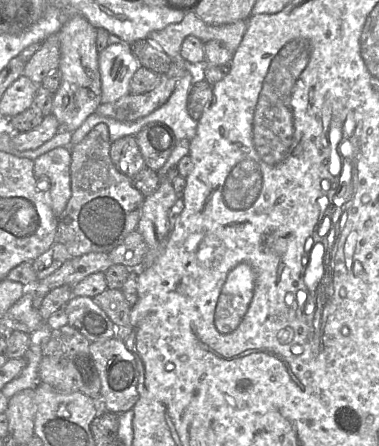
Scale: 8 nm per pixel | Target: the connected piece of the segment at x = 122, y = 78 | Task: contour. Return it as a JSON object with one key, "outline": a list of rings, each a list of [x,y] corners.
{"outline":[[[109,44],[99,53],[101,104],[112,103],[130,93],[132,76],[141,65],[130,44]]]}

